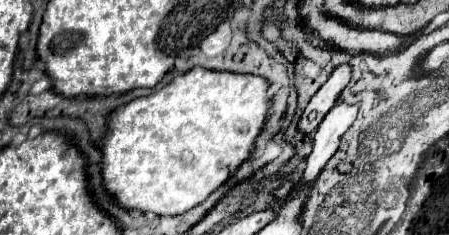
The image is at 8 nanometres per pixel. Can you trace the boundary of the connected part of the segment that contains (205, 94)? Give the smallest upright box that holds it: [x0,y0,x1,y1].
[102,66,274,216]

